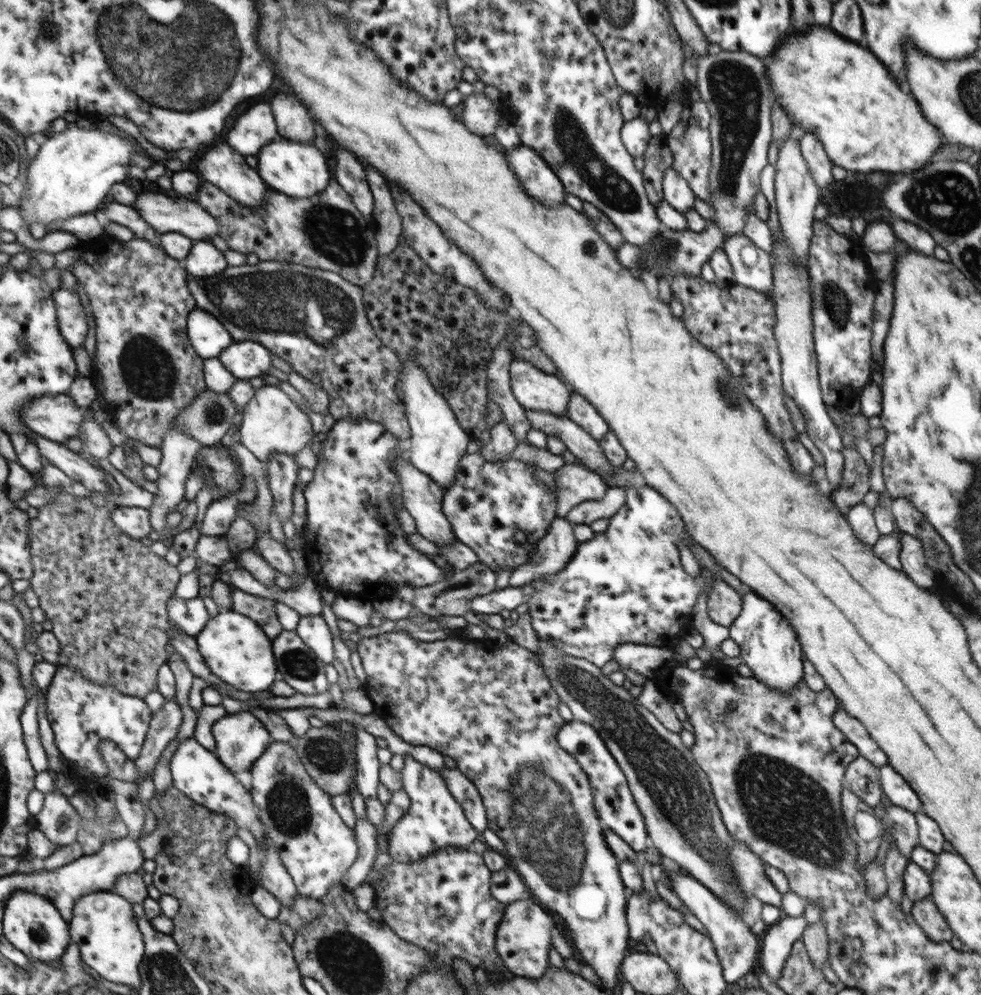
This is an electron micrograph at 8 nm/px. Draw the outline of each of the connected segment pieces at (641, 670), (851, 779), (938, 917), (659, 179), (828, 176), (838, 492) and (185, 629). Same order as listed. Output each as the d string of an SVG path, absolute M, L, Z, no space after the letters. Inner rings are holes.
M619 644L614 651L614 659L620 664L620 671L632 670L640 675L652 678L652 672L674 658L672 647L648 646L645 644Z
M859 755L846 767L844 783L868 806L882 802L879 770L866 757Z
M930 897L916 901L910 914L918 923L918 927L926 933L926 937L930 938L930 941L942 943L952 939L953 933L946 917L938 911L938 907L934 905Z
M661 132L651 136L643 154L643 174L645 192L650 202L656 208L663 199L663 174L672 167L673 156L666 143L666 136Z
M806 132L800 139L799 147L816 185L820 190L828 188L834 182L834 164L828 158L822 143L811 132Z
M855 448L843 450L844 467L841 485L832 490L832 499L837 509L845 516L855 504L862 503L864 495L870 491L870 469Z
M174 597L173 602L169 604L169 617L182 630L182 633L195 638L198 633L202 632L211 616L206 611L202 598L184 600Z

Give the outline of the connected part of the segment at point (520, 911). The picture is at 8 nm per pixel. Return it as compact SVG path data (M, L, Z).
M520 900L506 905L502 921L499 922L496 932L494 948L508 968L515 976L524 978L540 978L549 968L548 955L553 948L552 930L558 928L563 934L561 924L552 913L546 912L537 901Z

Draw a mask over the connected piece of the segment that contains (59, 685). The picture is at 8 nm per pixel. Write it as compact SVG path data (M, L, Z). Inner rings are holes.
M60 666L48 688L44 691L47 719L55 742L63 758L70 762L73 772L84 776L98 776L99 783L108 783L108 763L101 759L101 740L112 740L129 759L138 759L148 738L152 711L148 704L136 696L122 693L116 685L97 684L85 674L70 667Z

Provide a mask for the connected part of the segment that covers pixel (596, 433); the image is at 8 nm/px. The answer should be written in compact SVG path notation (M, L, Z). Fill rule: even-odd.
M572 393L566 413L566 417L569 420L578 424L578 426L597 441L605 438L606 434L610 431L608 424L584 396Z

